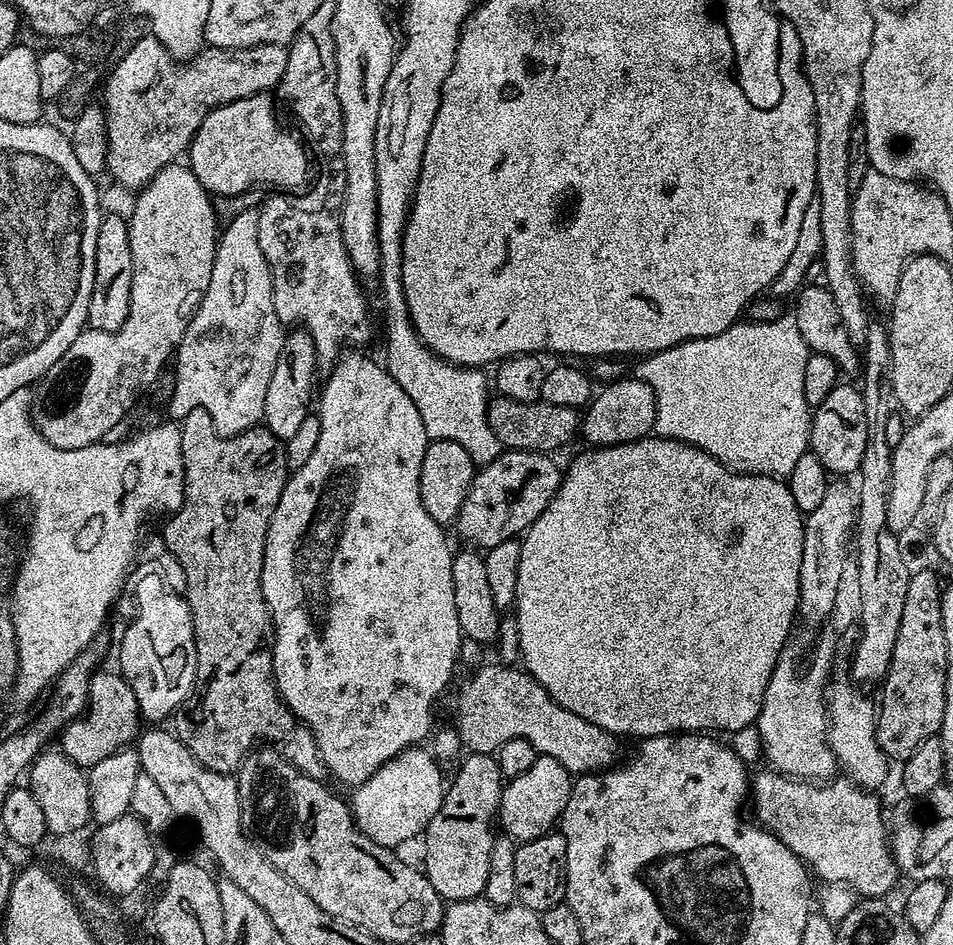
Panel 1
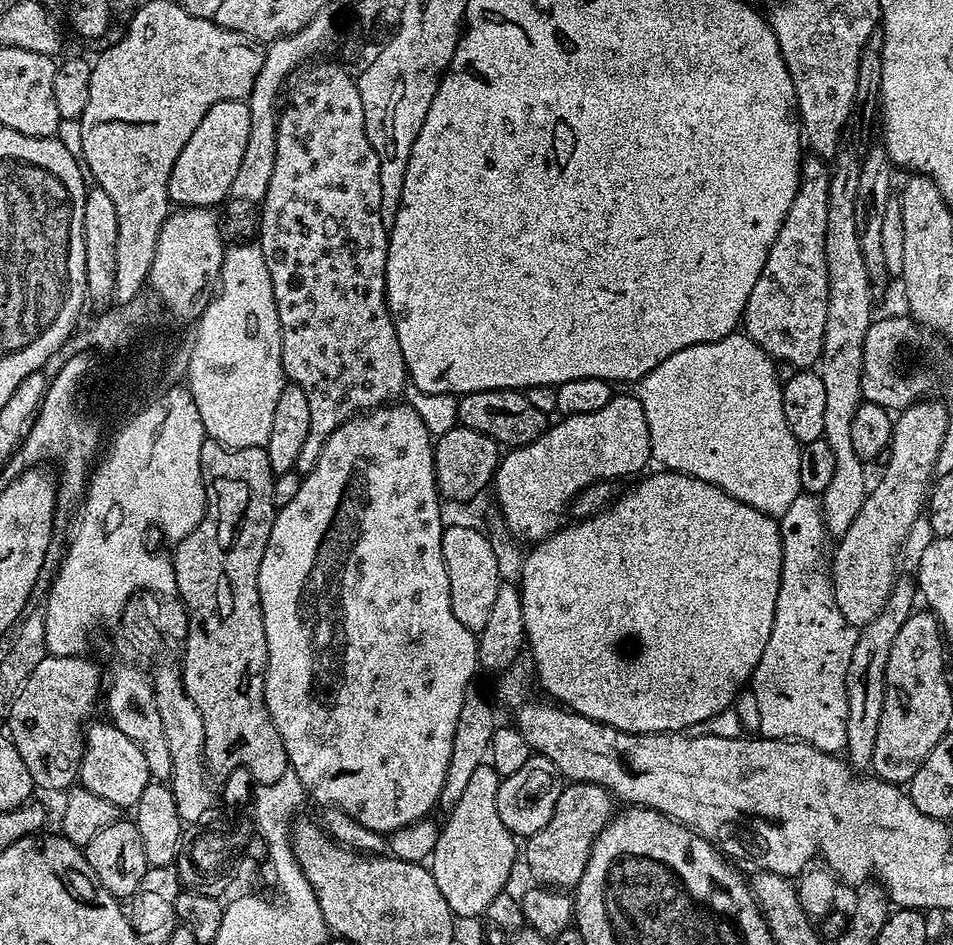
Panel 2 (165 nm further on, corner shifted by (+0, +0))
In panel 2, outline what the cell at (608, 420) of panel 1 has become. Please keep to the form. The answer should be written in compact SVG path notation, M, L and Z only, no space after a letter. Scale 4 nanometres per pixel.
M616 394L610 402L606 402L606 406L602 406L602 410L594 410L590 414L574 414L557 421L541 436L534 438L534 442L505 451L496 468L494 500L504 516L506 526L520 542L539 542L545 540L551 532L557 532L562 526L560 515L563 514L564 507L567 504L569 507L586 486L597 484L600 480L619 482L623 476L635 477L643 473L643 468L652 460L650 430L646 426L646 414L642 414L639 395Z

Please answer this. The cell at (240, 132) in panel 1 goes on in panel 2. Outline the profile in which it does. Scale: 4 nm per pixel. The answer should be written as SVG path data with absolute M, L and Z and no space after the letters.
M223 100L210 110L206 110L206 118L198 122L198 130L190 134L190 142L182 146L182 154L174 162L174 170L170 170L168 179L168 198L173 205L186 208L211 208L220 206L232 191L232 183L238 174L238 166L242 166L242 154L246 154L246 142L250 138L250 110L244 100Z

